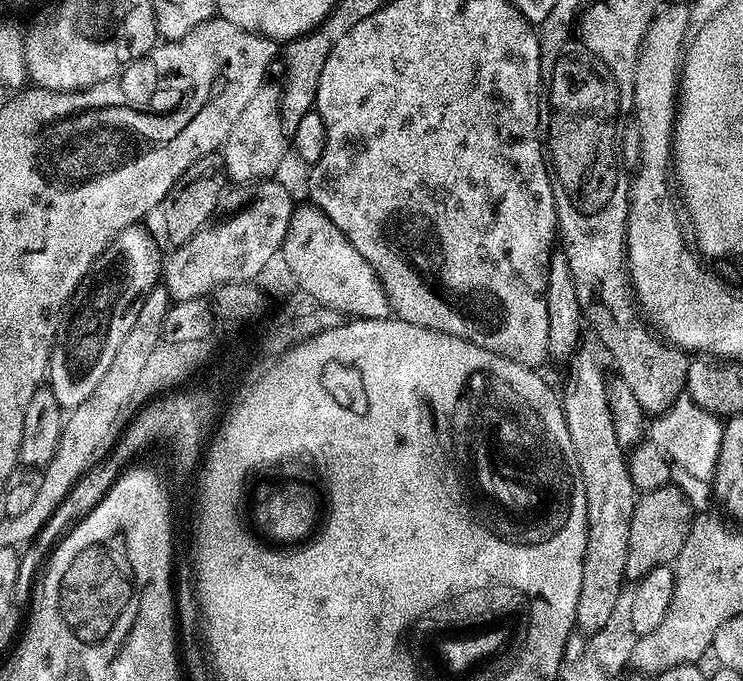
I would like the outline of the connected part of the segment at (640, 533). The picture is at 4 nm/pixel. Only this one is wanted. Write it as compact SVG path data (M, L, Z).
M676 486L643 493L637 499L634 518L630 522L625 581L639 582L655 568L663 568L675 562L686 542L686 534L690 534L693 515L694 508L688 505L687 498L676 489Z

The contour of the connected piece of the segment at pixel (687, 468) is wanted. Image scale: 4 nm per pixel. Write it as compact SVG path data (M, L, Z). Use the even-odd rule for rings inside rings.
M687 394L676 397L675 403L660 412L655 417L656 429L651 429L651 443L657 444L672 461L677 469L680 468L688 476L693 476L696 480L711 481L716 474L718 466L718 456L722 446L722 434L724 424L715 416L711 416L706 410L696 403Z

